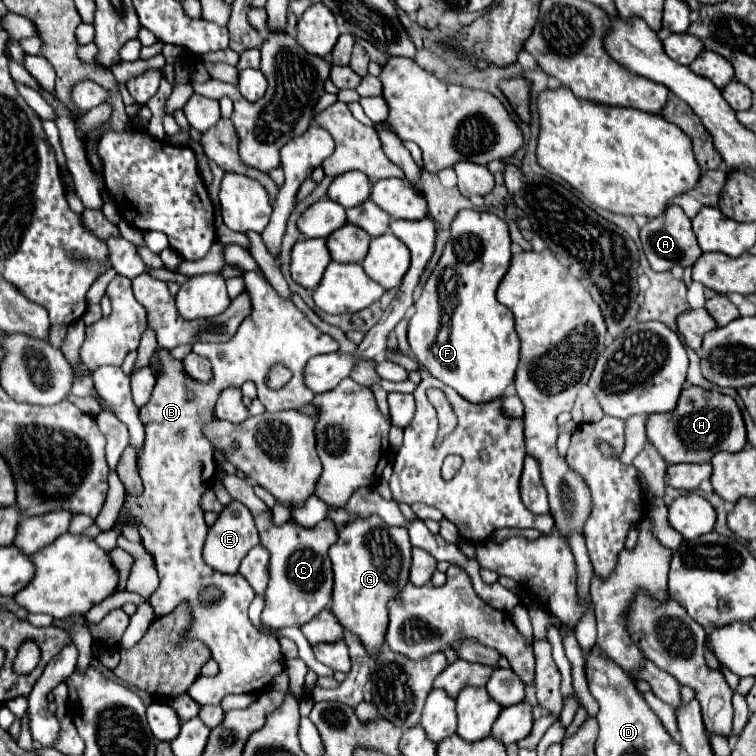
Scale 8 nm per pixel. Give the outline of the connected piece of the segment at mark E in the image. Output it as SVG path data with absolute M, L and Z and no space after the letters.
M231 502L229 506L225 506L217 518L217 522L209 528L209 536L205 540L205 548L203 548L203 558L211 568L217 568L219 572L225 574L235 574L241 560L245 558L245 554L259 544L259 534L253 522L253 514L249 512L249 508L241 502Z

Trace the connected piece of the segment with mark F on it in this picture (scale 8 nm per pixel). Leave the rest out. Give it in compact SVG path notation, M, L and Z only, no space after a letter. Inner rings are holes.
M461 210L451 224L451 242L429 276L419 300L415 302L415 316L409 320L407 340L413 356L427 368L431 376L445 386L457 390L473 404L485 404L503 398L509 384L515 380L519 362L519 336L513 324L513 312L497 302L495 290L511 264L511 238L507 224L491 212Z

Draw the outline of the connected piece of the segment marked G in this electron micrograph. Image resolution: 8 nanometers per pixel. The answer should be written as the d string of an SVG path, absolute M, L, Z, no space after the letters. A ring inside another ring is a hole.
M379 516L369 518L353 518L343 528L339 528L339 540L329 548L329 558L333 562L335 586L333 586L333 602L331 612L343 622L343 626L357 634L369 652L383 644L385 628L389 622L387 602L397 596L397 592L409 582L409 564L411 564L411 542L407 530L403 526L389 526Z

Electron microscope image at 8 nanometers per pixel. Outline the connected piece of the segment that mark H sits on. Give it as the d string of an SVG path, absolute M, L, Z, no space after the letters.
M689 386L681 392L677 408L669 414L653 414L647 418L647 438L665 458L667 464L679 462L709 462L719 450L739 452L745 448L745 424L733 398Z

